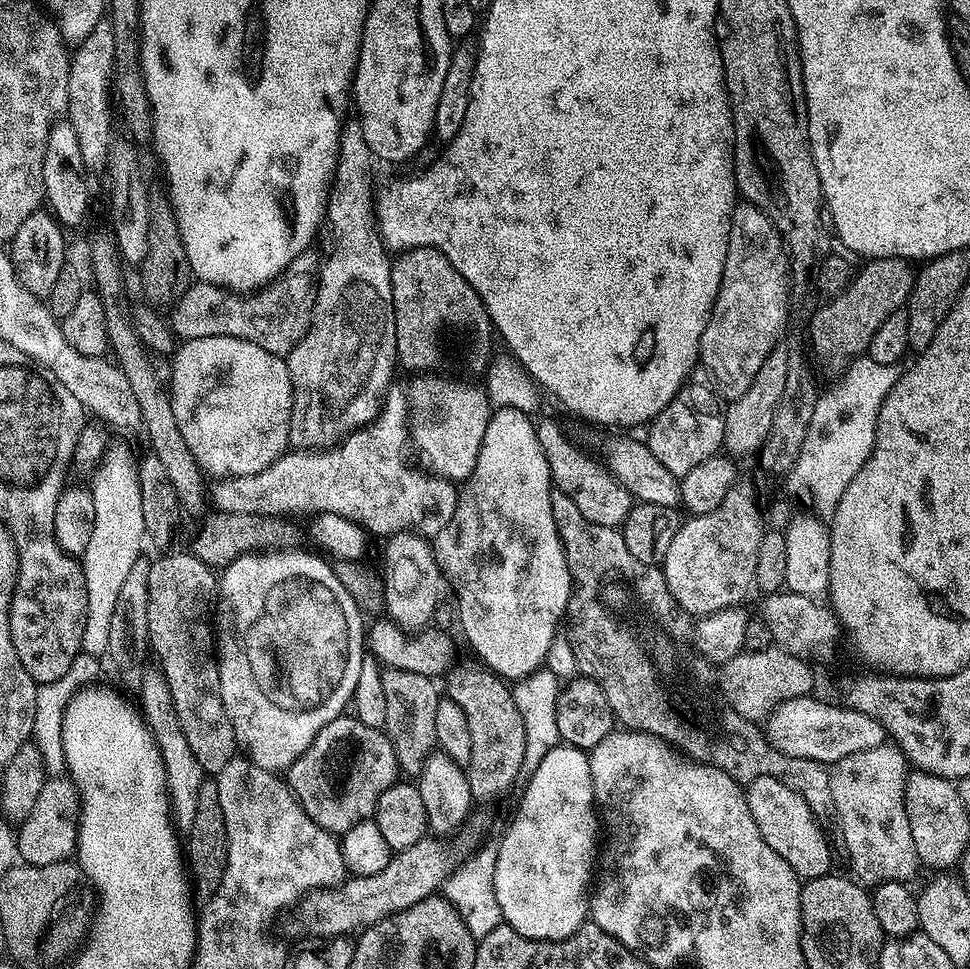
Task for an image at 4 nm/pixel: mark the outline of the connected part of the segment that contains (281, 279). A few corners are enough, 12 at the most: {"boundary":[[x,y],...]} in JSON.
{"boundary":[[322,256],[248,295],[192,282],[184,340],[242,338],[287,357],[312,321]]}

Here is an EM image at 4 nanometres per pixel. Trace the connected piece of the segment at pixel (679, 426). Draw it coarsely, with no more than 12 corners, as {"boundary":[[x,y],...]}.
{"boundary":[[685,383],[647,425],[676,477],[724,447],[717,393]]}

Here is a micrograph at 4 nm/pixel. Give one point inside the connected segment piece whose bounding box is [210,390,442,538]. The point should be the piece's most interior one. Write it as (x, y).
(365, 478)

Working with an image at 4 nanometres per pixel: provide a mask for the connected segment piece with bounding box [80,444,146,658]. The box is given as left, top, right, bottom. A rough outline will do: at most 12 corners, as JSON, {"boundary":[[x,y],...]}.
{"boundary":[[105,447],[90,481],[80,646],[104,656],[110,614],[146,540],[137,465]]}

